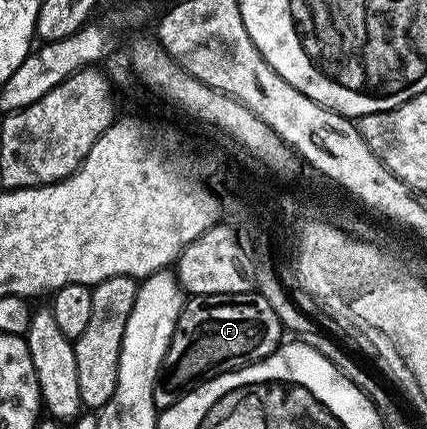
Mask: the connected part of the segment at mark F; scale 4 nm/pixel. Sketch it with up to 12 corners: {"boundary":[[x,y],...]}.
{"boundary":[[254,290],[183,304],[156,408],[272,355],[285,328]]}

